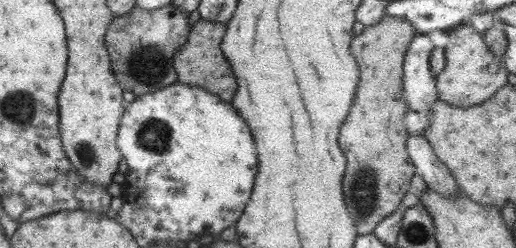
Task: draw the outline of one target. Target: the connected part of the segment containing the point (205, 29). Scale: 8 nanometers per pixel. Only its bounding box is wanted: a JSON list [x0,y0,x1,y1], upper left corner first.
[173,19,237,103]

